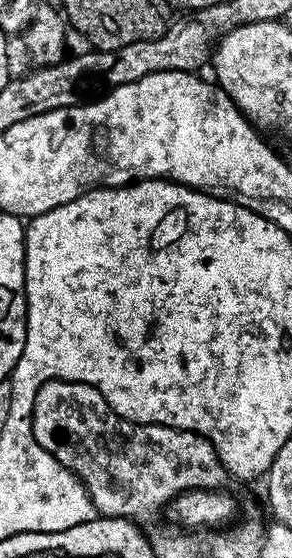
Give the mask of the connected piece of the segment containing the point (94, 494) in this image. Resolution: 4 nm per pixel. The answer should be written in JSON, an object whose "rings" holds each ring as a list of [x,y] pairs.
{"rings":[[[54,379],[48,383],[43,383],[35,398],[31,424],[33,425],[33,437],[37,441],[37,445],[41,445],[41,449],[45,449],[53,457],[57,457],[57,461],[61,461],[61,465],[65,465],[65,469],[72,471],[83,482],[89,497],[93,501],[96,512],[103,517],[129,519],[132,521],[151,519],[166,503],[168,506],[177,496],[184,495],[187,491],[219,489],[224,486],[223,482],[228,482],[229,479],[227,471],[223,468],[222,461],[217,457],[210,439],[205,438],[203,435],[198,435],[196,431],[178,431],[176,427],[161,423],[131,423],[128,419],[118,415],[115,409],[108,405],[106,397],[89,383],[70,383],[64,379]]]}

